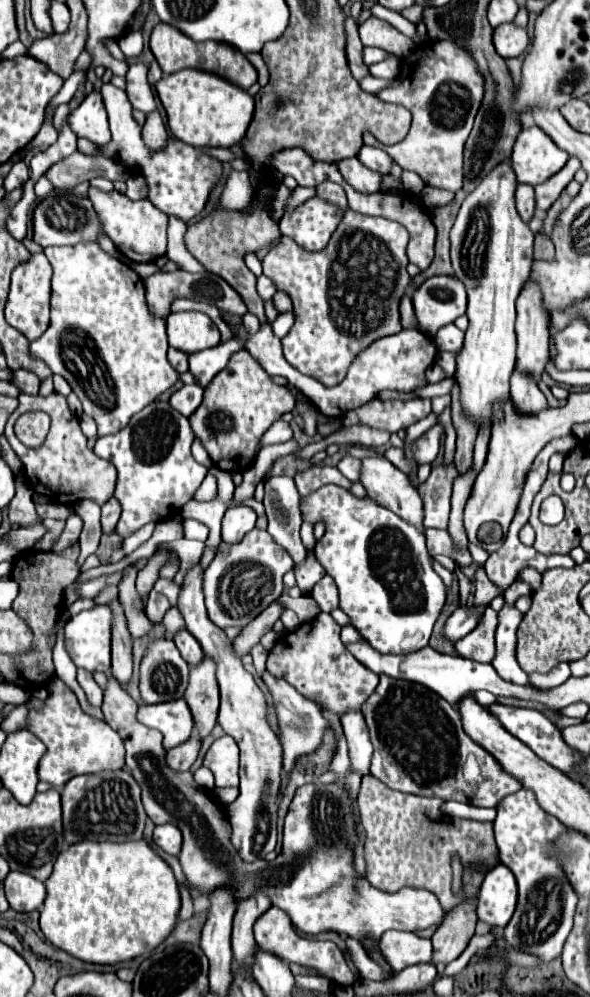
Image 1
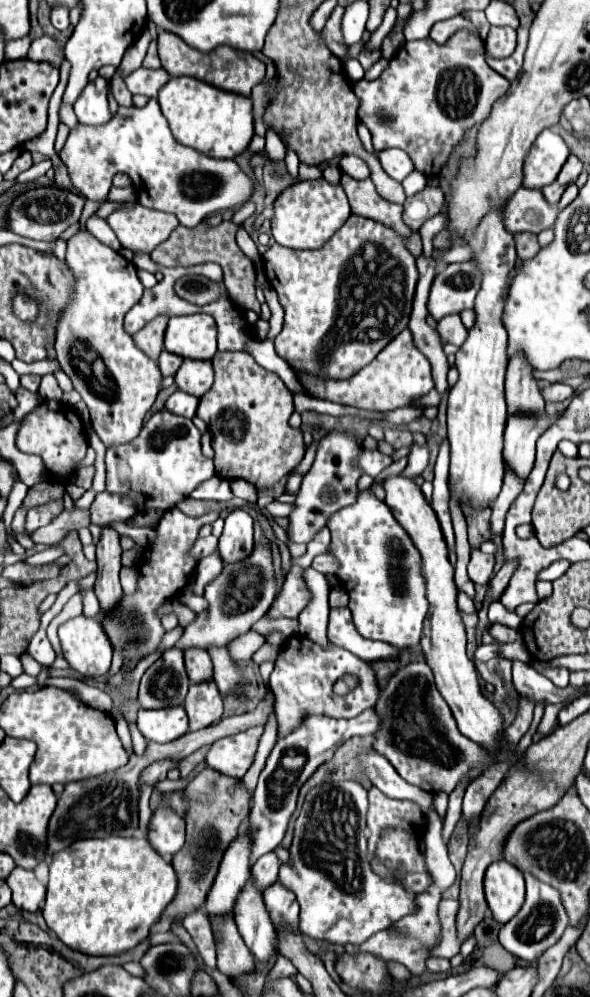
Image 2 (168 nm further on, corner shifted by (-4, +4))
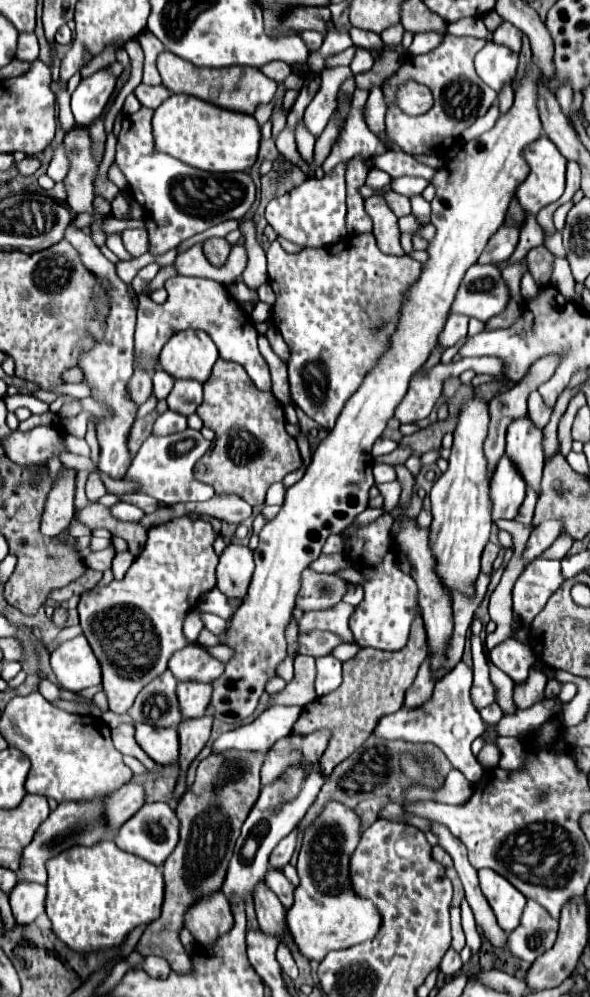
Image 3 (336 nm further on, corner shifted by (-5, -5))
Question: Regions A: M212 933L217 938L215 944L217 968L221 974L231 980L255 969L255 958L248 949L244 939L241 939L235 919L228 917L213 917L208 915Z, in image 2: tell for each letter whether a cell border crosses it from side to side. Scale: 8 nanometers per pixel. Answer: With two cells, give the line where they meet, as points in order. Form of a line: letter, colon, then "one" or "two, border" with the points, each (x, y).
A: one

